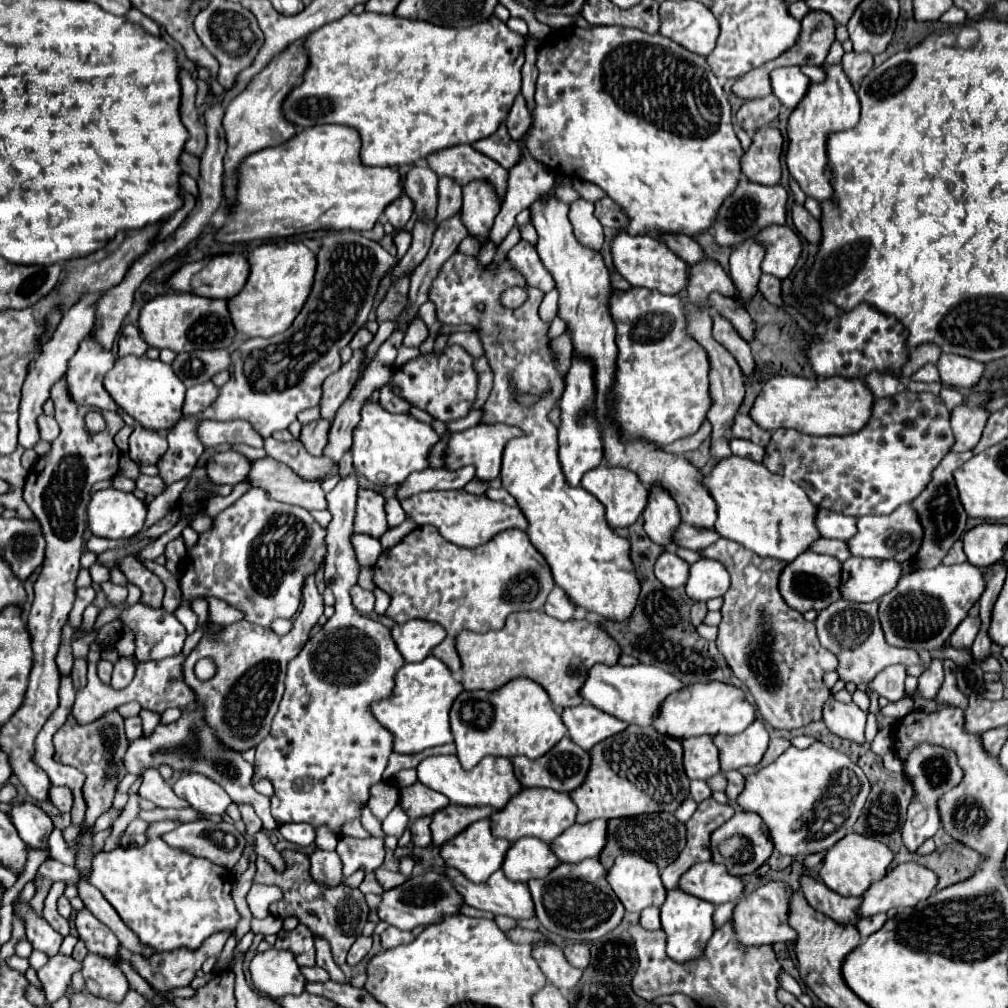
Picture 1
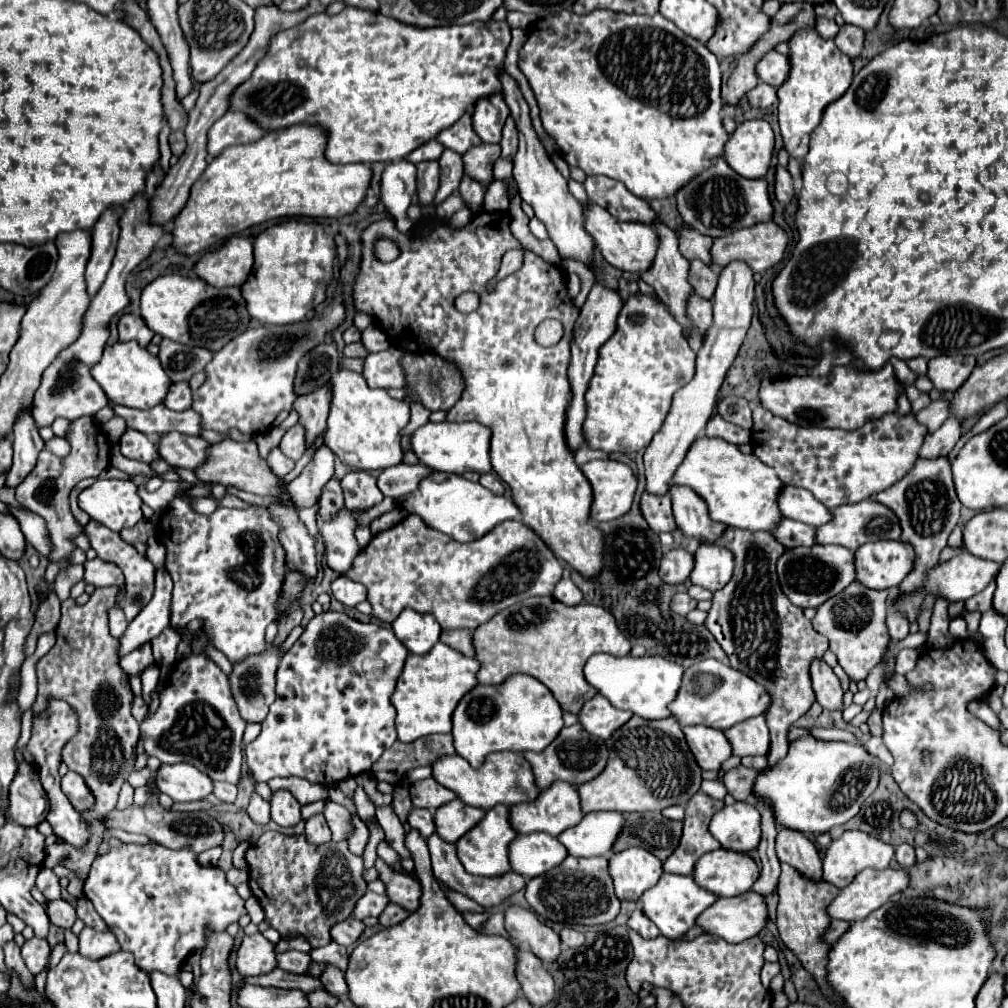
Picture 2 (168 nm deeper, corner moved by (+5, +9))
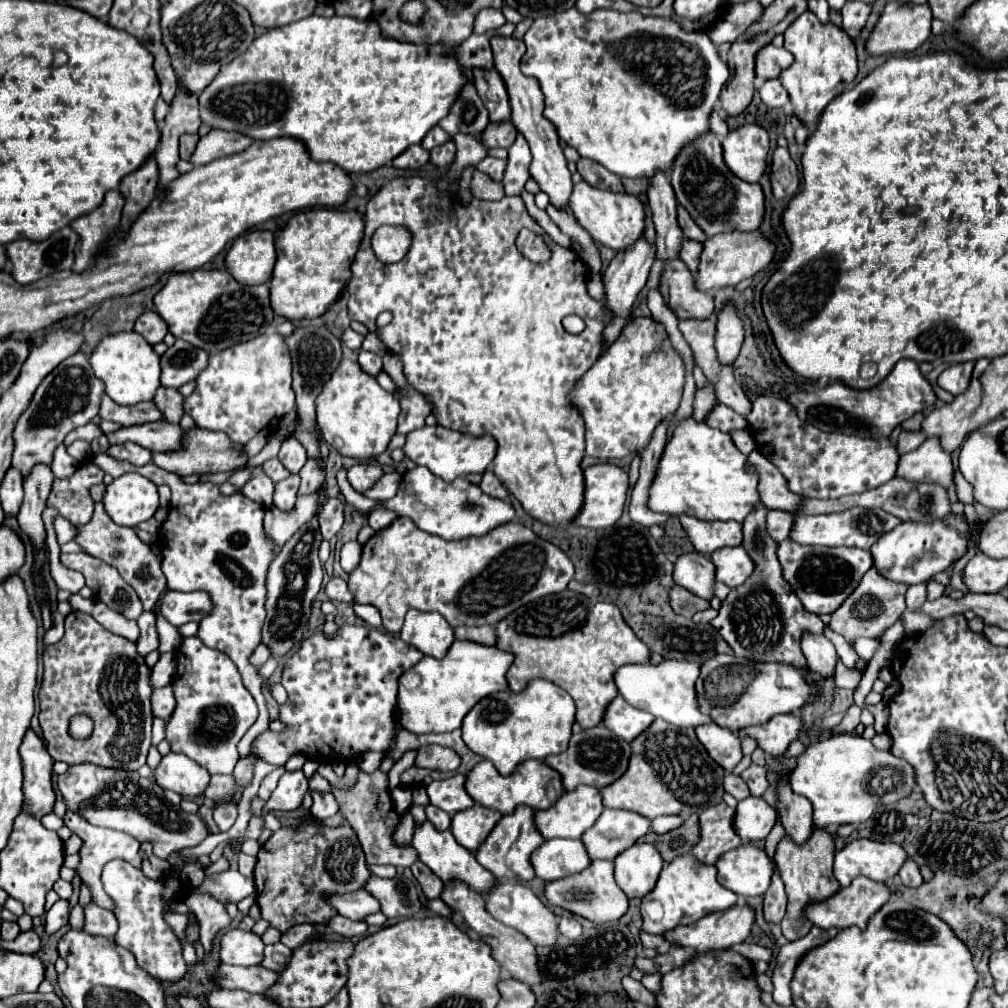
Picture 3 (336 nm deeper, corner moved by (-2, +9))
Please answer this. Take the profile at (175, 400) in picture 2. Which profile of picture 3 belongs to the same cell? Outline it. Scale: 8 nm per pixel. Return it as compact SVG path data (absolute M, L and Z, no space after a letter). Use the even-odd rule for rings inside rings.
M158 388L154 394L154 404L162 412L164 420L170 424L178 424L184 410L182 410L182 394L172 388Z

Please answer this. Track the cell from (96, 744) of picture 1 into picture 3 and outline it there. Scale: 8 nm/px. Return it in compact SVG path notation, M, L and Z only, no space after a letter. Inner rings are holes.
M70 612L66 634L56 646L44 648L44 678L38 690L39 723L46 748L54 760L66 764L92 762L122 770L138 770L152 744L152 684L150 668L138 654L136 644L108 632L92 616ZM76 714L86 714L94 722L88 738L76 740L68 734L68 722Z

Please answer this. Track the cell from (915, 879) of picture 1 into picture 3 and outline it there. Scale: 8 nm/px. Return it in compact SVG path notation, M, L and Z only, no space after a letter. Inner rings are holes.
M856 878L848 888L840 888L830 898L820 902L810 902L804 908L804 918L822 930L828 930L828 928L842 930L850 926L864 928L868 918L872 918L872 914L876 914L876 910L880 910L888 902L888 898L890 898L890 890L886 884L878 884L868 878Z

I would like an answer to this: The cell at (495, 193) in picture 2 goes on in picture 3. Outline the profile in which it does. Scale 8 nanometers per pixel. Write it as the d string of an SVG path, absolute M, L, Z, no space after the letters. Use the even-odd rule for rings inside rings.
M518 134L516 142L508 150L508 166L502 180L506 194L520 194L524 190L524 184L530 178L528 172L530 162L532 162L532 154L528 150L528 142L522 134Z

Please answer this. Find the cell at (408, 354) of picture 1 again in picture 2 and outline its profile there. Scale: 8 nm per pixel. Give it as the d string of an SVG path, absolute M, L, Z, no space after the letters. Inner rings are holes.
M361 341L346 345L343 354L349 358L362 358L365 359L369 352L365 349Z

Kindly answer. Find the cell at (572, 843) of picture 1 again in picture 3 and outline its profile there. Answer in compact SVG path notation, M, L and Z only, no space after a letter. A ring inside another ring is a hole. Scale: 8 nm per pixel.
M606 808L596 826L584 834L582 842L592 858L614 860L616 854L632 846L650 830L650 820L628 810Z

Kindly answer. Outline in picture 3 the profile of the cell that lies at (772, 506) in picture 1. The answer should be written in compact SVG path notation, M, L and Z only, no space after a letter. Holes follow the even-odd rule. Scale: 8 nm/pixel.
M692 416L680 420L680 424L674 428L672 438L666 442L664 454L658 462L656 476L650 484L650 496L648 496L648 508L652 512L662 512L668 516L694 516L700 520L736 520L744 522L744 518L752 512L754 504L760 502L758 490L756 490L756 474L748 474L744 470L746 456L734 446L732 438L720 430L712 430L708 424L694 420Z

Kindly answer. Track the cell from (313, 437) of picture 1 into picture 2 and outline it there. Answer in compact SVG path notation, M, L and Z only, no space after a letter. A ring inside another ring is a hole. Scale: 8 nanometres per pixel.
M295 424L295 426L291 426L287 432L285 432L285 436L283 436L283 440L281 440L281 450L285 452L285 456L289 456L289 458L295 458L295 460L299 460L301 456L303 456L303 452L305 452L305 428L301 426L301 424Z

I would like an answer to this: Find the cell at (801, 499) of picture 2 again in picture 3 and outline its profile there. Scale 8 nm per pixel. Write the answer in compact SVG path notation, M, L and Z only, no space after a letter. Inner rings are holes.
M752 450L748 454L748 464L746 470L752 470L758 474L758 490L760 490L760 500L770 508L770 510L786 510L796 514L796 506L800 506L802 498L798 494L792 494L786 488L784 476L764 458L758 450Z

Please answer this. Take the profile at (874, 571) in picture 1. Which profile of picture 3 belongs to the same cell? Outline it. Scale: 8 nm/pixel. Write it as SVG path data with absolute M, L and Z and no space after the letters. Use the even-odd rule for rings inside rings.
M950 512L946 518L936 522L900 522L888 534L884 534L872 548L874 566L886 578L904 584L920 584L934 578L938 572L944 572L956 560L968 552L968 542L974 532L980 532L982 524L968 524L966 516Z

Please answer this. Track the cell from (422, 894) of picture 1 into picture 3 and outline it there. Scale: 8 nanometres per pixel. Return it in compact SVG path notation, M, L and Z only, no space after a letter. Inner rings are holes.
M364 890L348 892L348 894L330 894L328 904L342 916L352 918L352 920L362 920L368 914L374 914L380 910L380 902L372 898Z

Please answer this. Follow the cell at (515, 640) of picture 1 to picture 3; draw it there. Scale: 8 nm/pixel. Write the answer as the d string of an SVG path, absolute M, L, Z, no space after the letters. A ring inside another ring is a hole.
M564 590L560 594L538 598L520 606L508 618L496 624L498 644L512 650L514 664L508 670L508 684L512 692L520 692L534 678L544 678L564 688L576 702L582 728L600 726L606 706L618 696L614 672L624 664L646 664L650 650L632 634L616 604L594 602L584 594ZM522 614L522 632L520 632Z

